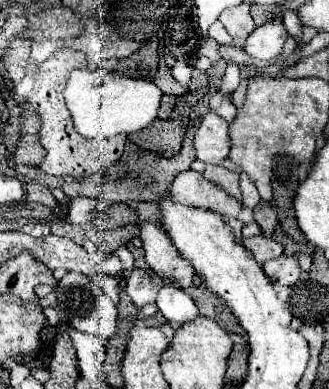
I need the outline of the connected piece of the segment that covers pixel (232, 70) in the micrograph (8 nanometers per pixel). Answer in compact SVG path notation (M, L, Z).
M227 62L225 75L222 79L221 86L218 90L219 94L224 96L230 91L236 90L240 83L240 68L236 64Z

